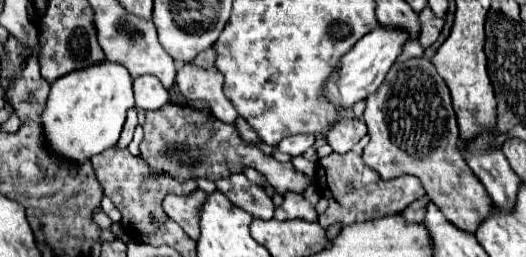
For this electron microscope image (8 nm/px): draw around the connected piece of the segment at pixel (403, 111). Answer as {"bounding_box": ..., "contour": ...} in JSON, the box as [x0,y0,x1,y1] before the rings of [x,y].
{"bounding_box":[363,57,493,233],"contour":[[[425,57],[395,63],[385,77],[385,85],[365,99],[363,119],[371,137],[363,149],[363,161],[383,179],[393,179],[401,173],[415,175],[423,183],[427,197],[453,225],[475,233],[479,219],[489,215],[493,201],[457,147],[459,127],[451,93],[437,75],[435,65]]]}

